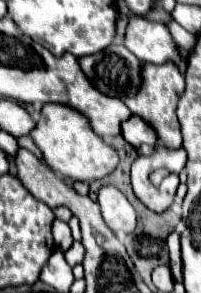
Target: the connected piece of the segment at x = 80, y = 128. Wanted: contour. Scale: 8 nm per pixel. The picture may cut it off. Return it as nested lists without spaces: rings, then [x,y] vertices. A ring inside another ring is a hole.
[[[46,103],[42,107],[38,125],[30,135],[42,151],[46,163],[72,181],[92,183],[110,175],[118,165],[116,149],[106,145],[100,135],[94,135],[94,131],[90,131],[90,121],[80,111],[74,111],[62,103]]]

